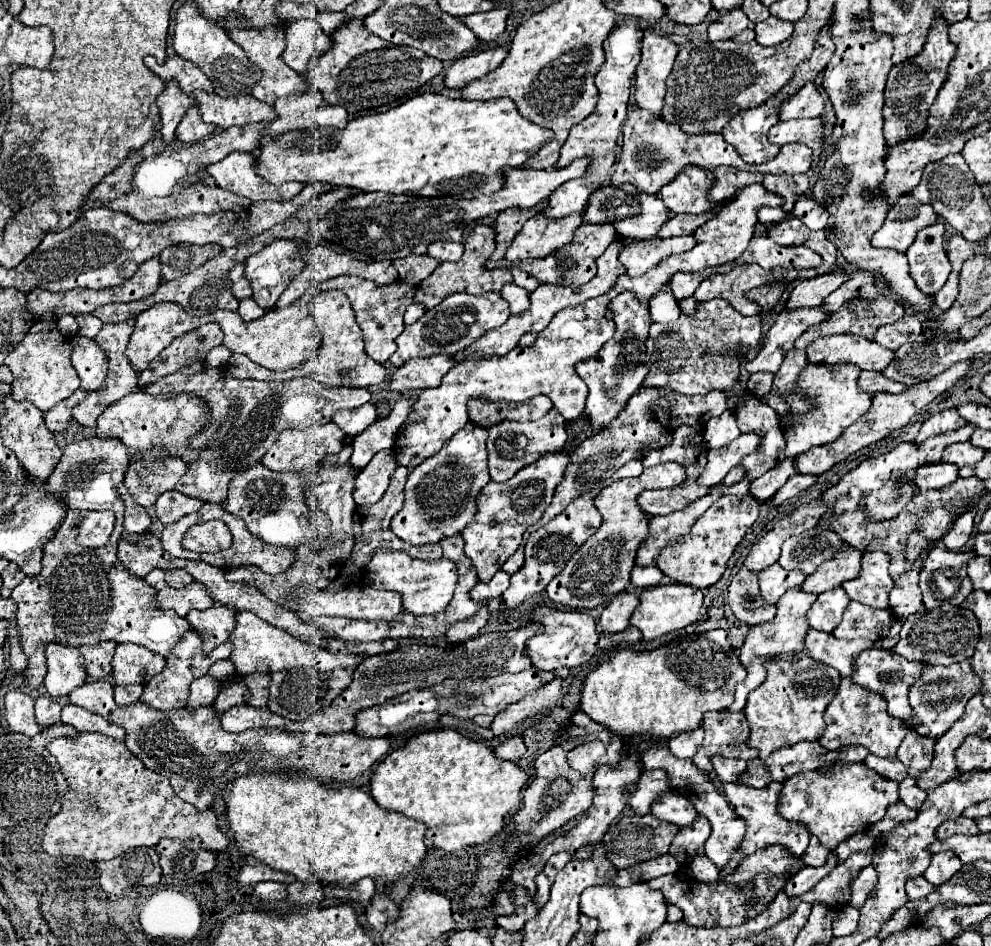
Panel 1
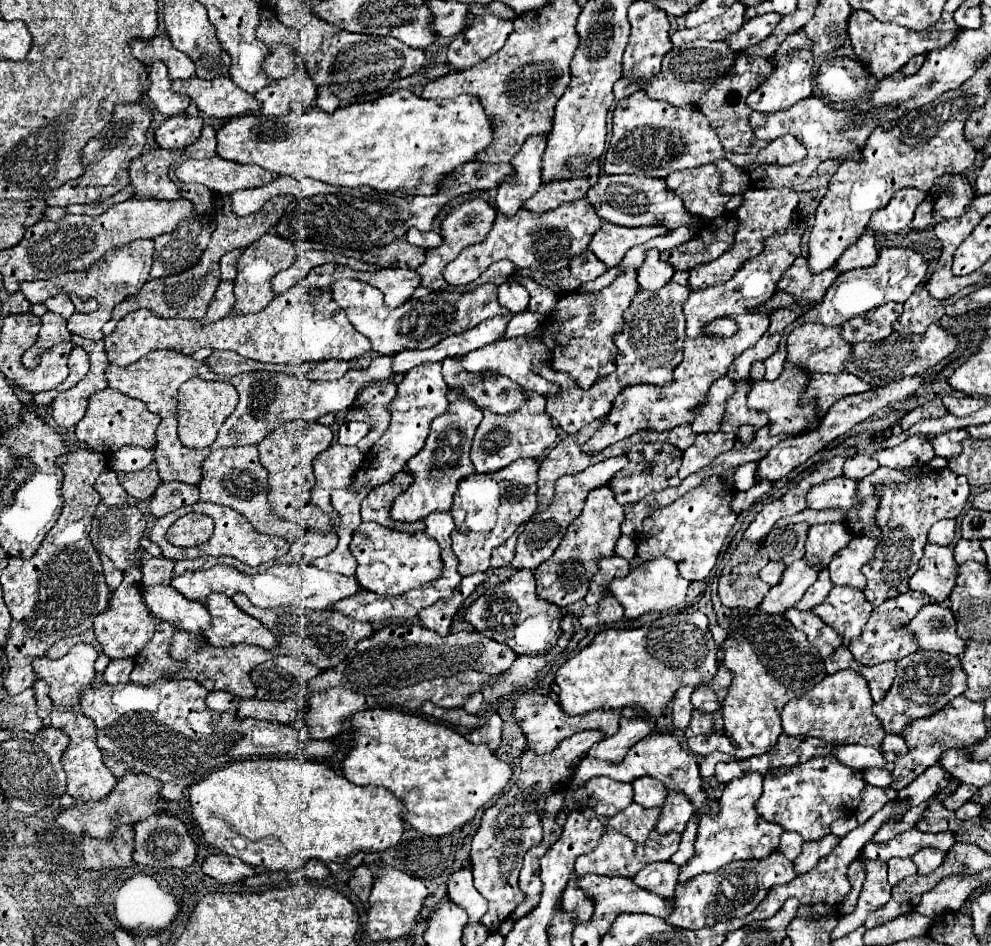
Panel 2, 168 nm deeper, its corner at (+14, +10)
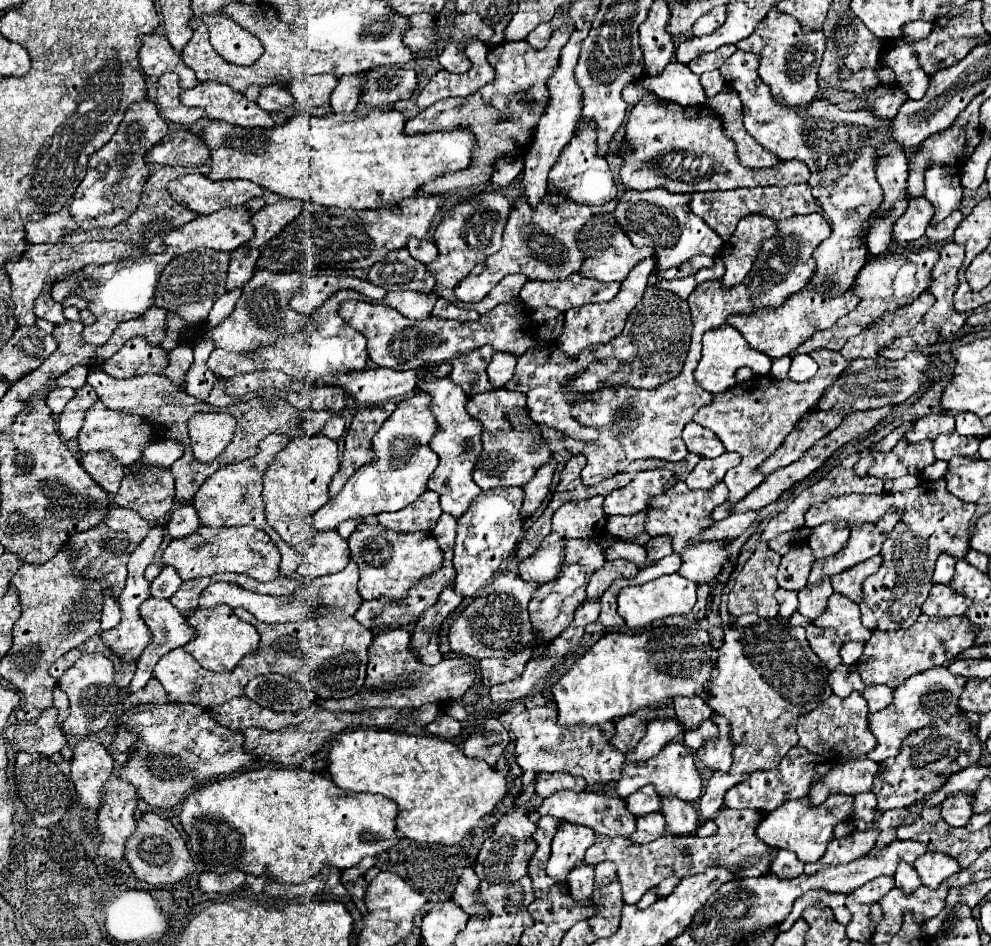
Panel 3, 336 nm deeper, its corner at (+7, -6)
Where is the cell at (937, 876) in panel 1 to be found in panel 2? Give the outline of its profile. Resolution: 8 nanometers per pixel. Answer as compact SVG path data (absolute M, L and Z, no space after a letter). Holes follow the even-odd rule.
M924 848L912 856L912 862L918 866L918 874L930 874L944 862L946 852L936 848Z

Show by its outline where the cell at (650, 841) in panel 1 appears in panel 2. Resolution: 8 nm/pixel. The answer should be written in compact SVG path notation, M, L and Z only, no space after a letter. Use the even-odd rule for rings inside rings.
M630 804L608 820L608 826L622 832L634 842L642 842L654 830L660 816L660 808L644 808L640 804Z

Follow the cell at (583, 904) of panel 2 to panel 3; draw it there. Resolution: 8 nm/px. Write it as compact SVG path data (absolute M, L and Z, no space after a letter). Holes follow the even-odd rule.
M579 862L569 874L569 890L571 890L573 900L577 900L579 904L585 904L585 900L591 900L593 868L589 868L585 862Z

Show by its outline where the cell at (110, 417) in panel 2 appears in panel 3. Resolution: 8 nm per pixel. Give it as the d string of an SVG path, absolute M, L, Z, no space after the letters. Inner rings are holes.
M101 402L91 406L85 414L85 424L77 436L79 448L81 452L99 452L105 450L109 452L119 464L129 466L135 460L139 460L139 456L147 450L147 446L151 446L155 442L155 432L153 426L147 420L141 420L141 416L133 416L133 414L125 414L125 412L113 412L109 408L105 408Z

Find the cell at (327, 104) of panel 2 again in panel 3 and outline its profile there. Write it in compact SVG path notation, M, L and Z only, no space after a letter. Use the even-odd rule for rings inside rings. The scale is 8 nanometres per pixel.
M341 76L337 88L331 96L331 110L335 114L351 114L359 104L359 84L357 76Z

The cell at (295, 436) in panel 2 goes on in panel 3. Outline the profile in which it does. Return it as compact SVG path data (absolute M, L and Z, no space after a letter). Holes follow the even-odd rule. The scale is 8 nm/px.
M315 434L291 440L277 454L275 462L267 468L263 476L263 502L267 522L285 542L289 542L297 552L303 554L303 562L299 564L297 572L307 580L313 580L323 574L335 574L343 570L351 560L347 540L341 538L337 530L317 532L317 528L309 528L309 514L317 512L323 504L329 502L327 488L337 470L337 442L327 436Z

